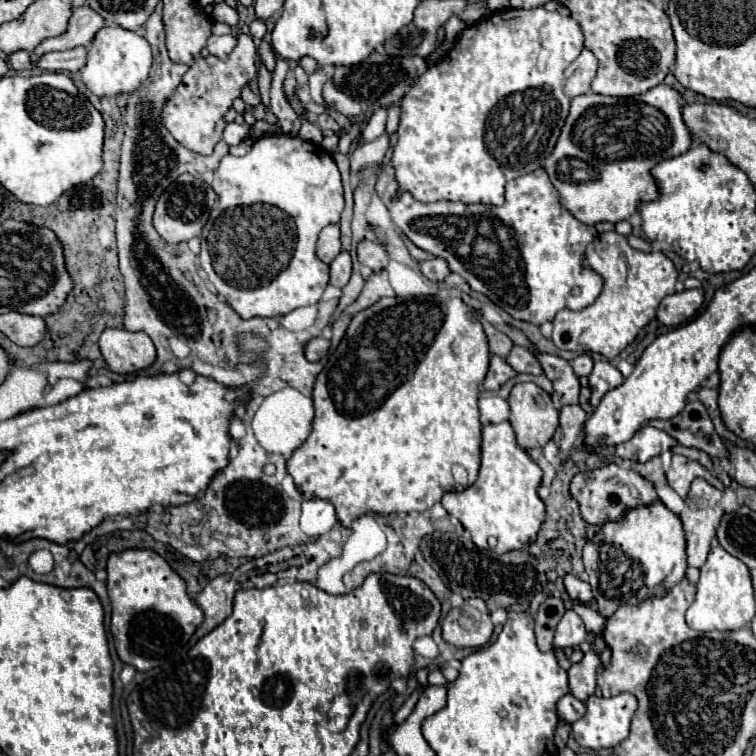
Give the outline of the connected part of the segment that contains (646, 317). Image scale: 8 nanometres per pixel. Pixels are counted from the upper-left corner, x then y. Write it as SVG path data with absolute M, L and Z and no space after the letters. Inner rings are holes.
M615 231L609 233L599 233L589 247L585 249L585 259L583 259L583 267L595 271L597 275L603 277L603 291L597 297L597 301L581 311L559 311L553 319L553 343L559 349L565 351L575 351L575 353L601 353L607 359L617 357L635 337L637 333L651 321L655 319L655 311L659 307L659 301L671 293L675 293L675 281L677 281L677 269L671 263L671 259L667 259L661 251L639 251L633 249L627 239Z

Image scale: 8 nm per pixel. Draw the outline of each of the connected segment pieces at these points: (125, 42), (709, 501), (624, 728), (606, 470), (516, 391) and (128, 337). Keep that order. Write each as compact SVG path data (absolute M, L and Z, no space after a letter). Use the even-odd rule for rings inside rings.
M111 25L97 31L89 45L89 59L81 69L83 83L97 95L97 97L111 97L119 93L135 91L141 81L147 77L151 67L151 47L149 43L135 35L133 31L125 31L123 27Z
M703 479L691 483L691 491L685 499L685 509L681 511L681 521L687 537L687 563L689 567L701 567L707 559L711 539L715 537L717 523L721 521L723 511L717 501L721 491L711 487Z
M619 693L615 697L597 697L591 695L587 701L587 713L583 719L575 721L573 727L573 737L575 741L585 747L585 749L593 749L599 751L603 747L615 747L617 743L621 743L627 735L629 735L629 725L631 725L631 717L637 709L637 699L631 693Z
M609 463L605 467L599 467L599 469L593 469L593 471L585 471L585 473L577 473L573 479L571 479L571 485L569 485L569 493L571 497L579 503L579 509L581 509L581 515L587 523L593 523L593 525L603 525L607 523L609 519L617 521L625 515L625 511L629 511L631 507L637 507L637 505L649 505L653 503L657 497L653 485L649 481L645 481L641 475L633 473L633 471L627 471L627 469L621 469L619 465L615 463Z
M517 383L509 395L511 425L517 437L517 445L523 451L545 447L559 427L559 413L553 407L551 397L535 383Z
M105 329L101 333L99 347L109 369L119 375L143 371L157 359L157 349L145 333Z

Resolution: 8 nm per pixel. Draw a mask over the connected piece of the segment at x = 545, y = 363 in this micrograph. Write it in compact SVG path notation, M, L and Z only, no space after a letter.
M539 353L537 355L545 375L551 379L555 393L561 397L561 405L571 405L577 403L579 397L579 379L575 377L571 365L557 357L557 355L549 355L549 353Z

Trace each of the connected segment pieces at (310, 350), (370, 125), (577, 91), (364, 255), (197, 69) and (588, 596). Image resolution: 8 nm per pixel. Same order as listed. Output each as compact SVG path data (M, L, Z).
M313 337L307 345L305 345L305 357L307 361L319 361L329 349L329 339L325 341L323 337Z
M379 107L379 109L371 115L371 119L363 125L361 137L359 137L357 143L369 143L369 141L381 137L381 135L385 133L385 119L387 119L387 109Z
M583 49L581 55L565 69L565 93L569 99L577 95L585 95L591 91L591 81L597 71L597 57Z
M373 239L359 241L359 245L357 245L357 259L359 259L361 265L365 265L365 267L369 267L373 271L381 271L389 263L385 247L381 243L373 241Z
M239 35L237 47L229 55L229 61L221 61L213 55L199 57L183 75L181 85L163 109L163 123L171 135L187 149L209 155L223 133L223 115L231 109L233 101L241 95L243 85L249 85L257 77L257 49L251 35Z
M567 573L567 575L565 575L565 579L563 579L563 583L565 583L565 589L567 589L567 593L569 593L569 597L571 597L573 601L589 603L589 601L593 599L591 587L589 587L585 581L581 581L579 577L575 577L575 575Z

